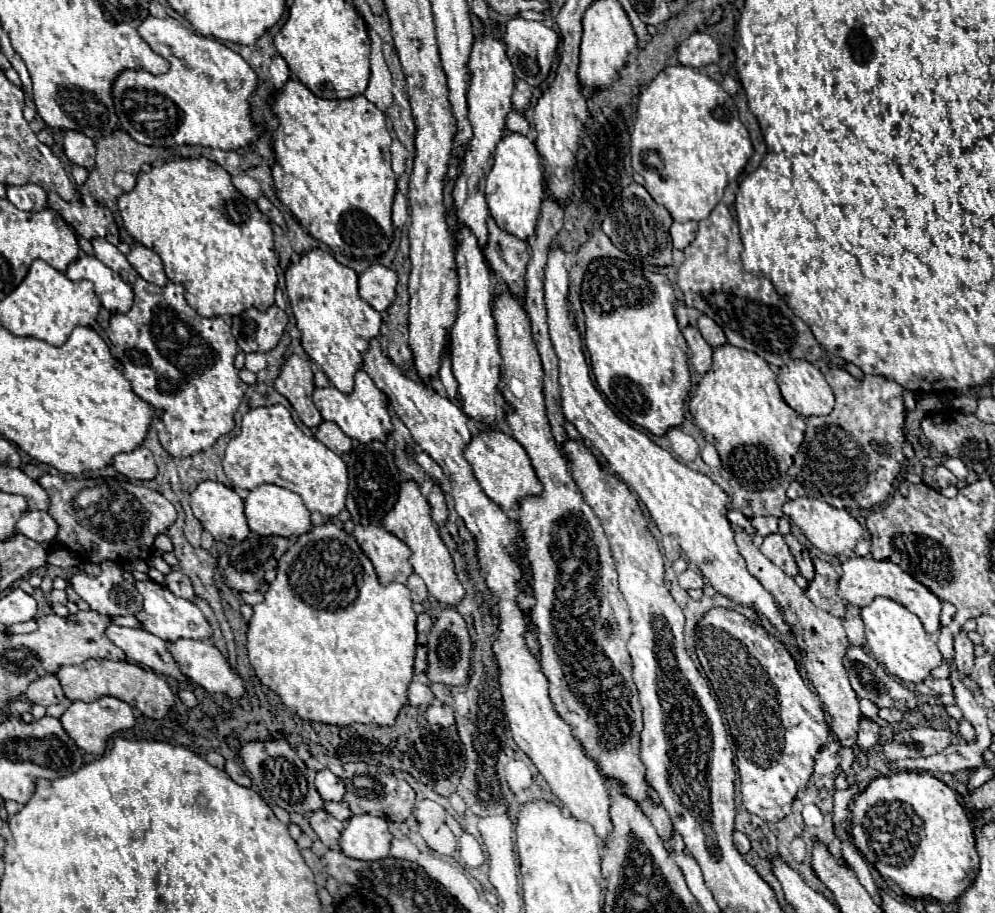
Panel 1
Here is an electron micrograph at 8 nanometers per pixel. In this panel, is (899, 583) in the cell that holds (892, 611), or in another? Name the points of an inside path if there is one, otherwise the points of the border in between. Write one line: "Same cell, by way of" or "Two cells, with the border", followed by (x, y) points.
Two cells, with the border (866, 606), (871, 604), (874, 598), (883, 596), (898, 602), (898, 604), (902, 604), (902, 606), (908, 608), (910, 612), (916, 614), (919, 618)

